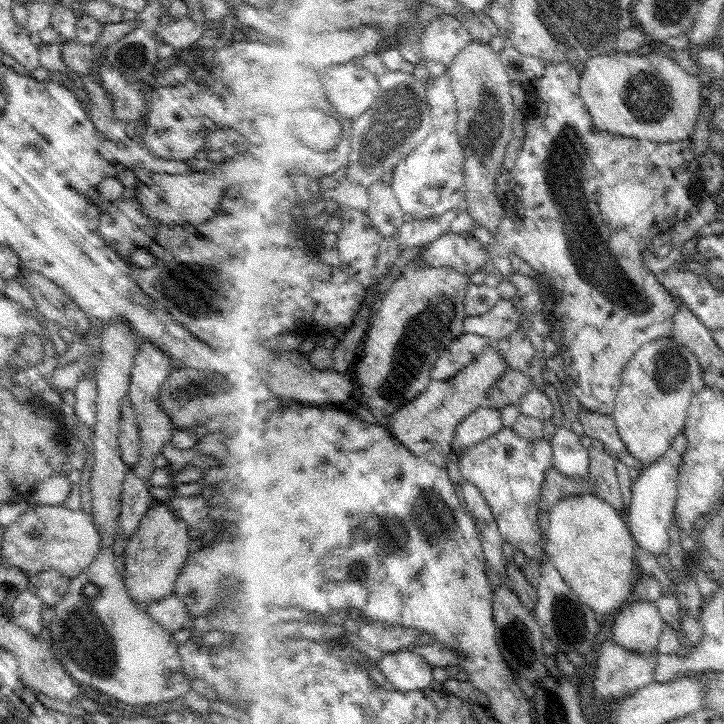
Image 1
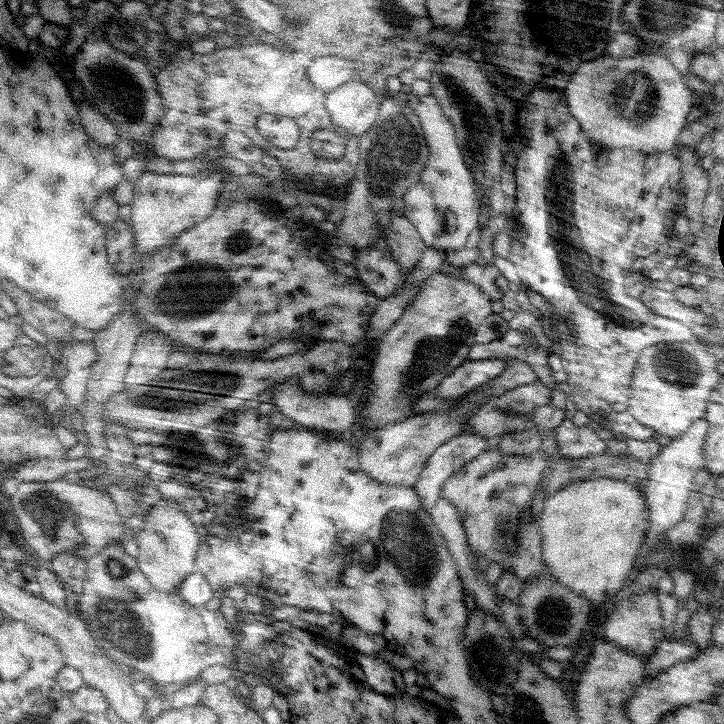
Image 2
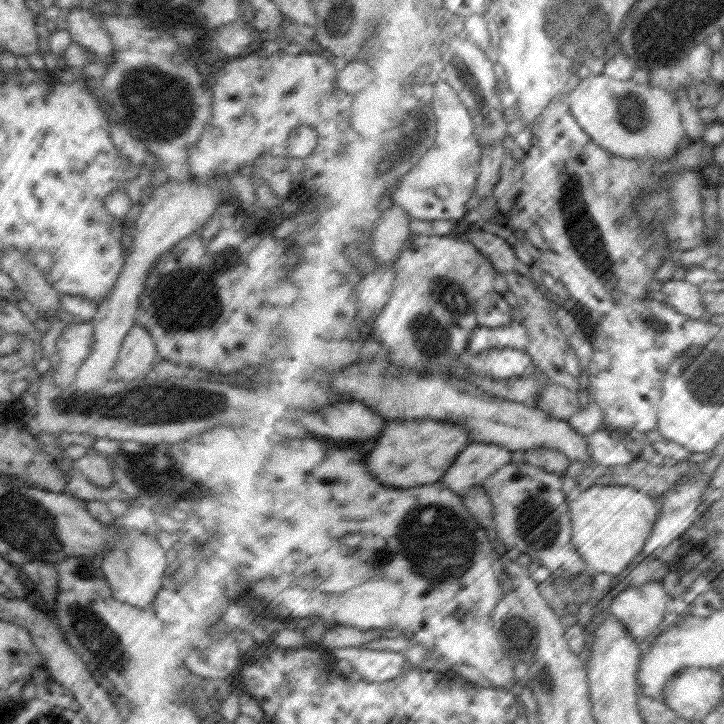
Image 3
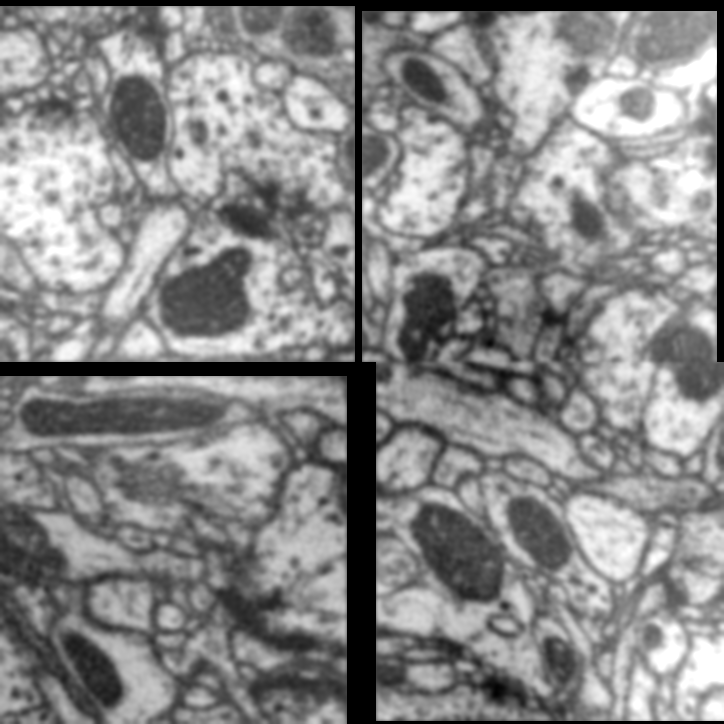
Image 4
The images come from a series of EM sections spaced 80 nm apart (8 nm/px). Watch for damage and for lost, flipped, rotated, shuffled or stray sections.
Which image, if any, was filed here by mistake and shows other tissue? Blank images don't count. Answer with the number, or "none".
none

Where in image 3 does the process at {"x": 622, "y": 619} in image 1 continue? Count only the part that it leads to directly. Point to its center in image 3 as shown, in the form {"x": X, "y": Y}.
{"x": 641, "y": 607}

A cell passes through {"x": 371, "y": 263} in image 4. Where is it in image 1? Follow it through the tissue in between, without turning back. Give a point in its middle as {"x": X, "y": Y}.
{"x": 383, "y": 209}

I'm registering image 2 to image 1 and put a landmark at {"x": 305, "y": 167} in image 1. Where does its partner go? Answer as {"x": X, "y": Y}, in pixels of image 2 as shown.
{"x": 317, "y": 178}

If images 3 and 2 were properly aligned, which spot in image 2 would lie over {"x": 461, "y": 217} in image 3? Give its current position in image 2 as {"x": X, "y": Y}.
{"x": 468, "y": 247}

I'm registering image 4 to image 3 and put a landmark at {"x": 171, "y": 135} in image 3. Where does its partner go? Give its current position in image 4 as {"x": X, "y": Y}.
{"x": 152, "y": 146}

